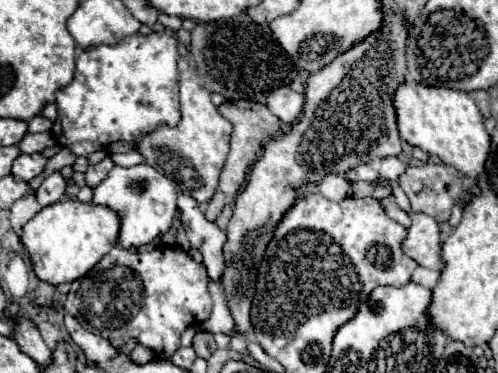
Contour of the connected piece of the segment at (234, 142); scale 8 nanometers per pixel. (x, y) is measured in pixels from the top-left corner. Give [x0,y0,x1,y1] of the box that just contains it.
[205,100,283,222]

